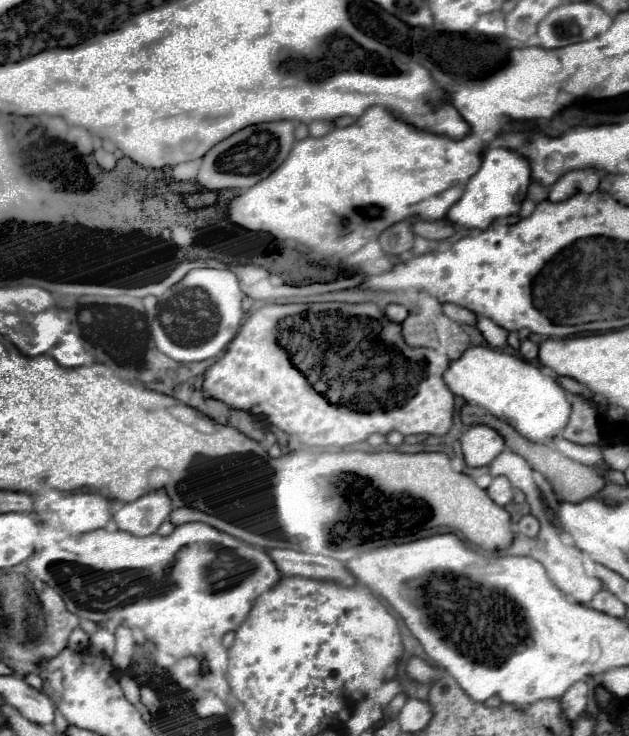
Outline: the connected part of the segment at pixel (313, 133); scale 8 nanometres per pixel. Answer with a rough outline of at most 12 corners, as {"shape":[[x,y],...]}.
{"shape":[[312,121],[310,137],[322,137],[332,129],[330,121]]}

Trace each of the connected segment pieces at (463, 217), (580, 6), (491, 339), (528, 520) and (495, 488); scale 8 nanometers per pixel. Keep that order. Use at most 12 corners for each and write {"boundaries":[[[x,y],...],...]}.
{"boundaries":[[[486,147],[478,173],[446,215],[486,229],[516,215],[530,163],[508,147]],[[566,1],[538,23],[540,47],[556,49],[608,31],[612,17]],[[476,317],[476,329],[494,349],[506,347],[508,331],[488,317]],[[526,515],[518,521],[518,531],[526,537],[538,533],[538,521]],[[496,477],[486,491],[498,505],[510,503],[514,489],[506,477]]]}

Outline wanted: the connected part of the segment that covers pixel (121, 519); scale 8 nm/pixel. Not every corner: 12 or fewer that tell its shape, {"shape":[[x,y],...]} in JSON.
{"shape":[[164,489],[124,503],[114,513],[120,531],[152,535],[172,511]]}

